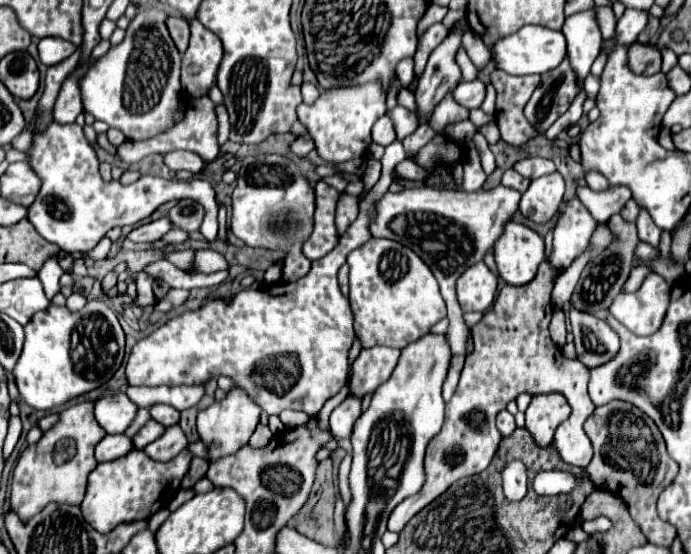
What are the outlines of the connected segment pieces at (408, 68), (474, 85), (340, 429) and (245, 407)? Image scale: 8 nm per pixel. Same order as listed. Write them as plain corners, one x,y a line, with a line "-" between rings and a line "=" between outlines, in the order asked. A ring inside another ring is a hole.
405,58
399,62
397,66
397,76
399,76
399,82
403,88
407,88
415,76
415,70
413,70
413,58
=
481,80
459,82
459,86
453,90
453,96
467,110
479,108
483,104
483,100
485,100
485,84
=
347,398
343,400
329,416
331,432
337,440
341,438
351,438
353,434
353,424
361,416
361,400
357,398
=
231,388
231,392
227,392
227,396
221,402
213,402
209,408
199,412
197,432
199,432
201,442
207,446
209,462
217,458
225,458
237,452
239,446
245,446
259,422
259,412
261,408
239,388

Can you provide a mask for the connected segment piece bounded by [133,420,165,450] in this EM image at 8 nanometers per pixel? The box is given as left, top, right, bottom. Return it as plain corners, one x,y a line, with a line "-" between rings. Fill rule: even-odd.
149,420
149,422
135,434
135,438
133,438
133,446
141,450
141,448
145,448
149,442
157,440
163,432
165,432
165,428
163,428
159,422

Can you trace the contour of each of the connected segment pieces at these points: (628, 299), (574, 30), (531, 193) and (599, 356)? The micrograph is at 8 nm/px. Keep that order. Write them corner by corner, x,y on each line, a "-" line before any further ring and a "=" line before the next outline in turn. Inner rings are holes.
649,274
633,294
621,292
609,312
633,334
649,336
656,332
669,306
669,284
659,274
=
585,10
565,18
563,34
567,38
567,56
577,76
577,88
581,92
585,78
589,74
589,68
593,60
599,56
601,44
603,44
593,10
=
559,172
537,178
529,184
527,192
521,196
519,210
525,218
535,224
545,224
553,220
563,204
565,180
=
571,308
569,320
573,326
577,360
593,368
615,356
619,350
619,336
609,328
605,320
593,314
585,314
577,308

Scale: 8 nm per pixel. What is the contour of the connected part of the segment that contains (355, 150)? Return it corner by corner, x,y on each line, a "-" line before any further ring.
377,82
351,88
325,90
315,104
301,104
297,108
299,122
307,128
307,134
315,142
317,154
329,164
343,164
355,158
365,158
371,146
371,128
385,114
385,94

